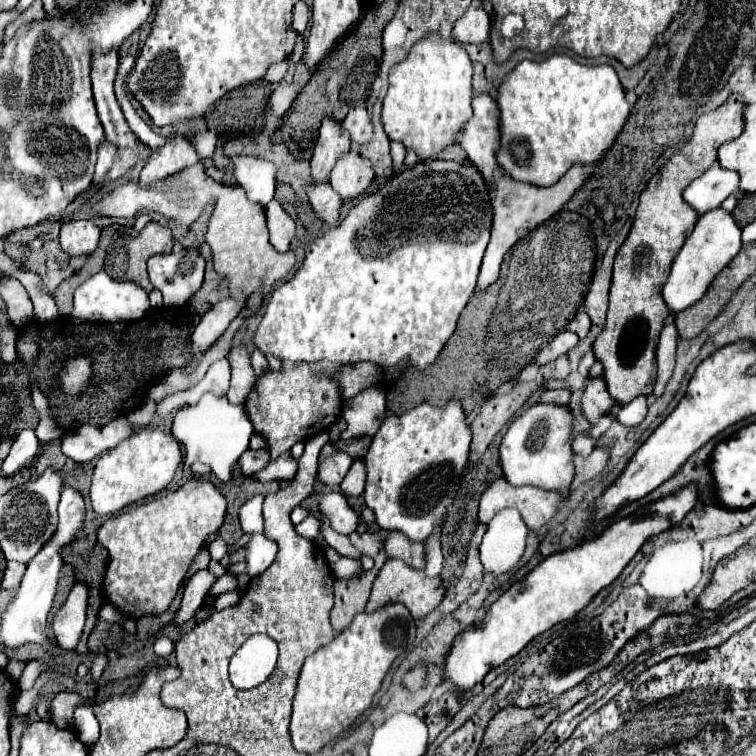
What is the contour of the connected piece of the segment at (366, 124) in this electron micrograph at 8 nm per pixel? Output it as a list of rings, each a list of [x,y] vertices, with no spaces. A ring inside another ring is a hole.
[[[364,105],[352,107],[352,109],[348,111],[348,115],[346,115],[346,119],[342,121],[342,125],[344,125],[344,129],[350,133],[352,143],[356,143],[356,145],[366,143],[366,141],[370,139],[370,135],[372,135],[370,115],[368,115],[368,111],[366,111]]]

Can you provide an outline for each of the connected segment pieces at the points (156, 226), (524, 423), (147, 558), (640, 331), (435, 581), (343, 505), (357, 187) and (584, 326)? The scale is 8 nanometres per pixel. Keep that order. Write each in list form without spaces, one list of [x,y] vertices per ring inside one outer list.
[[[150,221],[140,235],[136,237],[130,237],[130,235],[120,235],[118,239],[112,241],[112,245],[108,247],[108,253],[106,253],[106,265],[104,265],[104,271],[114,277],[114,279],[134,279],[136,283],[142,285],[142,289],[146,293],[150,293],[154,289],[154,285],[150,283],[148,279],[148,271],[146,271],[146,261],[148,257],[156,255],[156,253],[170,253],[172,251],[172,231],[170,227],[158,223],[158,221]]]
[[[536,403],[528,407],[522,415],[518,415],[512,421],[500,443],[500,465],[506,481],[514,487],[532,485],[566,495],[574,477],[572,465],[574,453],[570,433],[572,433],[572,413],[568,411],[568,407],[546,403]]]
[[[192,479],[176,491],[108,519],[98,529],[98,543],[108,549],[110,563],[102,583],[106,599],[124,615],[162,613],[174,601],[180,583],[204,541],[216,533],[226,515],[226,499],[210,483]]]
[[[730,95],[718,109],[700,115],[696,119],[692,137],[660,167],[640,195],[632,229],[616,253],[608,321],[594,341],[594,355],[604,365],[608,393],[618,405],[628,405],[634,397],[652,393],[656,381],[654,353],[664,319],[668,315],[668,307],[662,299],[662,285],[668,279],[674,257],[682,249],[698,219],[692,207],[684,203],[682,191],[716,161],[716,151],[722,143],[736,139],[742,133],[742,107],[742,97]]]
[[[388,559],[372,585],[366,613],[372,613],[378,607],[384,607],[388,603],[404,603],[410,609],[412,617],[420,619],[420,617],[426,617],[434,607],[440,605],[440,601],[444,599],[444,593],[446,593],[446,589],[444,589],[444,583],[440,577],[428,577],[424,571],[406,565],[402,559]]]
[[[326,493],[320,499],[320,513],[328,517],[330,527],[342,535],[350,535],[358,527],[358,513],[350,509],[342,493]]]
[[[352,147],[338,157],[330,175],[330,185],[344,199],[344,203],[350,203],[362,197],[372,179],[374,179],[372,165],[358,153],[358,149]]]
[[[580,311],[580,313],[568,323],[566,329],[574,331],[580,339],[584,339],[584,337],[588,335],[588,331],[590,331],[590,317],[588,317],[584,311]]]

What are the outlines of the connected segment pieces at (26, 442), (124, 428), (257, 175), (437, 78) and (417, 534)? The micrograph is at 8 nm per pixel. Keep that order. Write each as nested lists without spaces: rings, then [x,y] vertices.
[[[24,429],[18,433],[18,437],[14,439],[14,445],[10,449],[10,459],[4,459],[2,465],[2,473],[4,475],[14,475],[16,471],[20,471],[22,467],[26,467],[28,463],[34,461],[36,453],[38,453],[38,437],[34,429]]]
[[[116,417],[102,429],[84,425],[76,433],[62,437],[62,453],[76,463],[86,463],[98,457],[102,451],[116,447],[122,439],[130,435],[132,425],[126,417]]]
[[[234,157],[234,175],[248,199],[266,205],[274,197],[278,167],[256,157]]]
[[[436,31],[412,45],[408,55],[390,69],[388,93],[382,105],[382,125],[390,139],[414,149],[420,159],[432,159],[440,149],[454,143],[458,127],[470,117],[472,63],[466,49],[446,41]]]
[[[450,399],[446,405],[438,407],[438,405],[430,405],[430,403],[420,403],[416,405],[414,409],[402,413],[402,415],[388,415],[378,433],[372,437],[372,443],[370,443],[370,449],[368,453],[364,455],[364,463],[366,463],[366,489],[364,489],[364,499],[366,499],[366,505],[374,511],[376,515],[376,523],[386,529],[386,531],[400,531],[408,537],[408,541],[412,543],[424,543],[438,527],[442,527],[442,523],[446,521],[448,517],[448,507],[454,503],[456,495],[458,495],[458,489],[462,485],[462,477],[468,469],[468,449],[470,449],[470,441],[472,441],[472,431],[470,431],[470,425],[466,423],[466,413],[462,409],[462,403],[460,399]]]

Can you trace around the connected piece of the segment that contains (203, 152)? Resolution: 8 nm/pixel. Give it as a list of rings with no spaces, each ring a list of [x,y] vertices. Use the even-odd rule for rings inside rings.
[[[200,131],[200,133],[194,133],[190,135],[192,137],[192,145],[196,147],[196,151],[200,153],[202,159],[212,159],[214,155],[214,149],[216,149],[216,141],[218,141],[218,133],[216,131]]]

